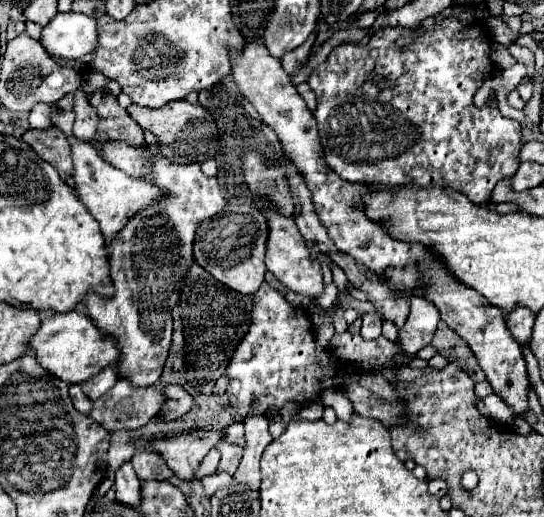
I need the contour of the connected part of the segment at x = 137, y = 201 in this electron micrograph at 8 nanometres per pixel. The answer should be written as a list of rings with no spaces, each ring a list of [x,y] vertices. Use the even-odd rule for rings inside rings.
[[[73,110],[54,115],[51,120],[53,125],[58,127],[69,141],[72,141],[72,157],[74,157],[74,165],[76,165],[76,173],[74,173],[76,193],[78,193],[80,201],[86,205],[86,209],[92,213],[92,217],[100,223],[106,243],[112,243],[120,235],[120,231],[124,229],[128,219],[132,219],[132,215],[140,213],[142,207],[150,207],[150,203],[156,203],[156,199],[162,199],[166,195],[166,191],[156,187],[154,183],[130,177],[124,171],[106,163],[96,153],[94,141],[84,142],[74,139],[72,126],[75,113]]]

